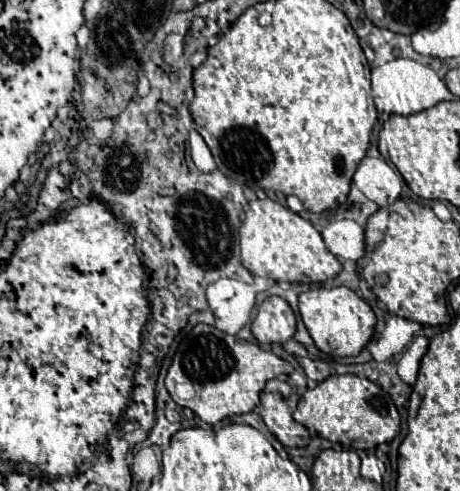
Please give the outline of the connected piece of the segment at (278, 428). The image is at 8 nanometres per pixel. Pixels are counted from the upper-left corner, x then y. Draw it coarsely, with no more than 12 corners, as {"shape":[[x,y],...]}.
{"shape":[[271,379],[261,417],[285,447],[305,447],[307,429],[293,419],[293,387]]}

